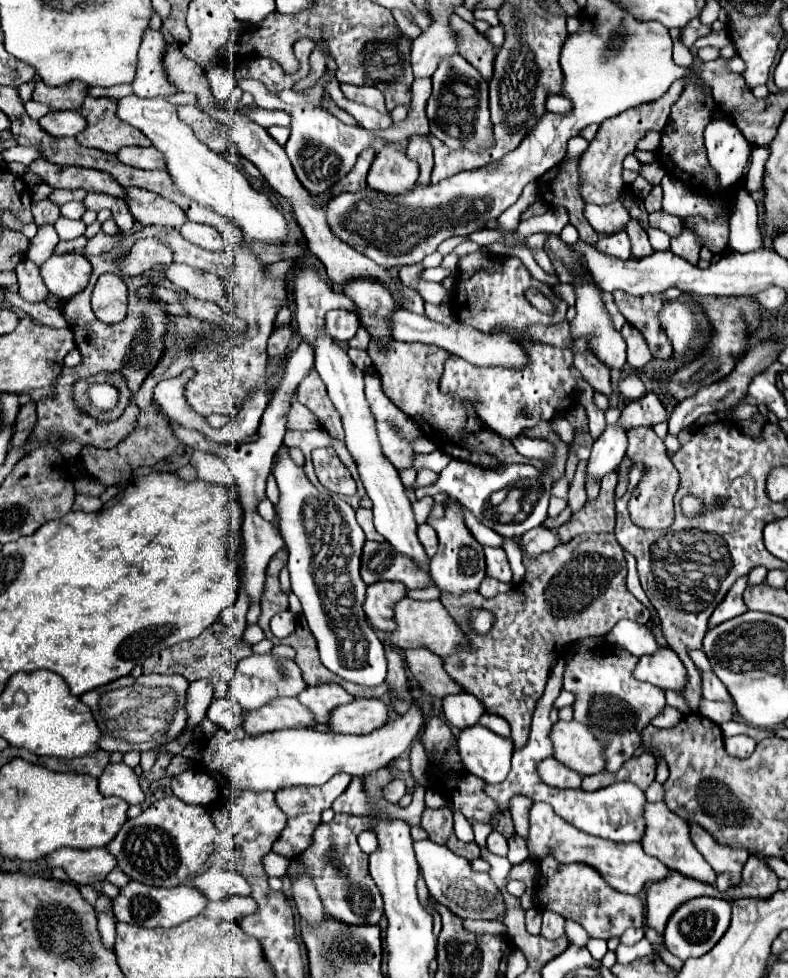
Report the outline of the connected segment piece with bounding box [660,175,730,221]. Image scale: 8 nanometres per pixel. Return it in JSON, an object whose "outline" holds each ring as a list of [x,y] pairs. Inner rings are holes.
{"outline":[[[664,175],[662,179],[662,189],[664,189],[664,201],[662,201],[662,209],[666,213],[672,213],[680,219],[686,217],[704,217],[706,221],[714,221],[714,219],[730,219],[730,211],[724,209],[716,199],[704,197],[692,189],[688,189],[686,185],[682,185],[680,179]]]}

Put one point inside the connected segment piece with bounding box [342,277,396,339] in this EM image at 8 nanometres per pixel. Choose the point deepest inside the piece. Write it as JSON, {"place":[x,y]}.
{"place":[373,297]}

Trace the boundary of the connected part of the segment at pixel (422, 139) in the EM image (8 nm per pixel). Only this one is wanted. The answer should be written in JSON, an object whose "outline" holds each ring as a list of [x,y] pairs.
{"outline":[[[414,135],[408,141],[406,153],[408,153],[410,159],[418,161],[418,165],[420,165],[418,183],[428,185],[430,183],[430,171],[432,171],[432,165],[434,165],[434,161],[432,161],[432,145],[428,141],[428,135]]]}

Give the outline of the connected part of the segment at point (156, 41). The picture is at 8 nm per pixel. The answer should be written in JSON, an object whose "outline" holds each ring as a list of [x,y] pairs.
{"outline":[[[148,27],[142,37],[140,53],[138,53],[138,69],[136,79],[132,81],[132,91],[138,97],[162,97],[168,91],[176,91],[164,75],[162,55],[164,55],[166,41],[160,29]]]}

